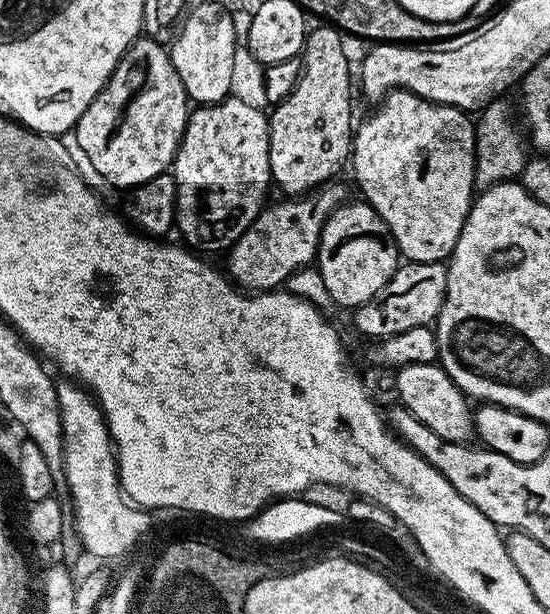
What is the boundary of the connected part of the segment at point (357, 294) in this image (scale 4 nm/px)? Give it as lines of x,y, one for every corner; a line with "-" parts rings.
344,202
334,208
321,230
317,265
323,288
343,308
357,310
385,286
399,268
401,257
389,226
372,204

